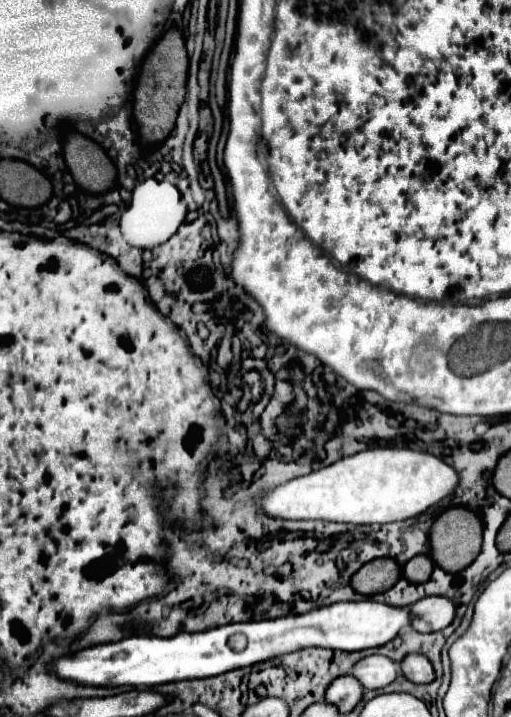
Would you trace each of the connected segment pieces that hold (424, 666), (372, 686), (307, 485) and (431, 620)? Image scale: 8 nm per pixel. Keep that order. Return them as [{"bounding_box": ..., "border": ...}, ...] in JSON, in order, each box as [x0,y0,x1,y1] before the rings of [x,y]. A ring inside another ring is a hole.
[{"bounding_box":[400,654,434,684],"border":[[[408,654],[408,658],[402,658],[400,666],[402,674],[414,684],[428,684],[434,680],[434,668],[422,654]]]},{"bounding_box":[352,656,398,690],"border":[[[366,656],[356,662],[352,674],[366,690],[378,690],[396,680],[398,664],[384,656]]]},{"bounding_box":[260,448,458,524],"border":[[[368,448],[270,490],[260,508],[272,518],[388,524],[414,518],[446,498],[458,484],[452,466],[410,448]]]},{"bounding_box":[410,596,454,632],"border":[[[428,596],[410,606],[410,628],[416,632],[436,632],[446,628],[454,618],[454,604],[444,596]]]}]

